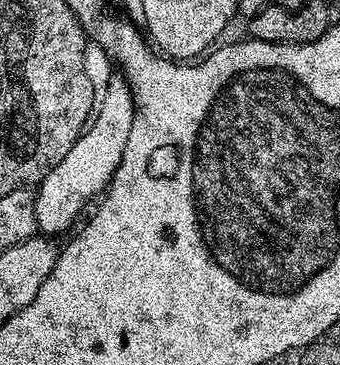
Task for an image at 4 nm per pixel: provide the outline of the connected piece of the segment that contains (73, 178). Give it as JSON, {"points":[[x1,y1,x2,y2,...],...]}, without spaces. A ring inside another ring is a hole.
{"points":[[95,44,86,45,83,64,87,72,87,80,91,80,94,95,99,96,99,105,92,115,91,124,85,127,85,132,81,136,85,146,76,142,74,148,77,154,67,152,69,162,59,160,59,164,51,168,51,172,47,172,45,178,57,184,57,194,55,194,51,214,39,228,40,233,45,236,58,236,57,234,67,229,80,216,81,209,89,201,92,203,98,196,104,195,119,168,119,160,123,160,123,152,127,148,127,136,131,133,133,93,125,83,124,77,116,76,117,78,109,82,109,73,115,70,115,66,109,61,107,52,103,52,103,48]]}

